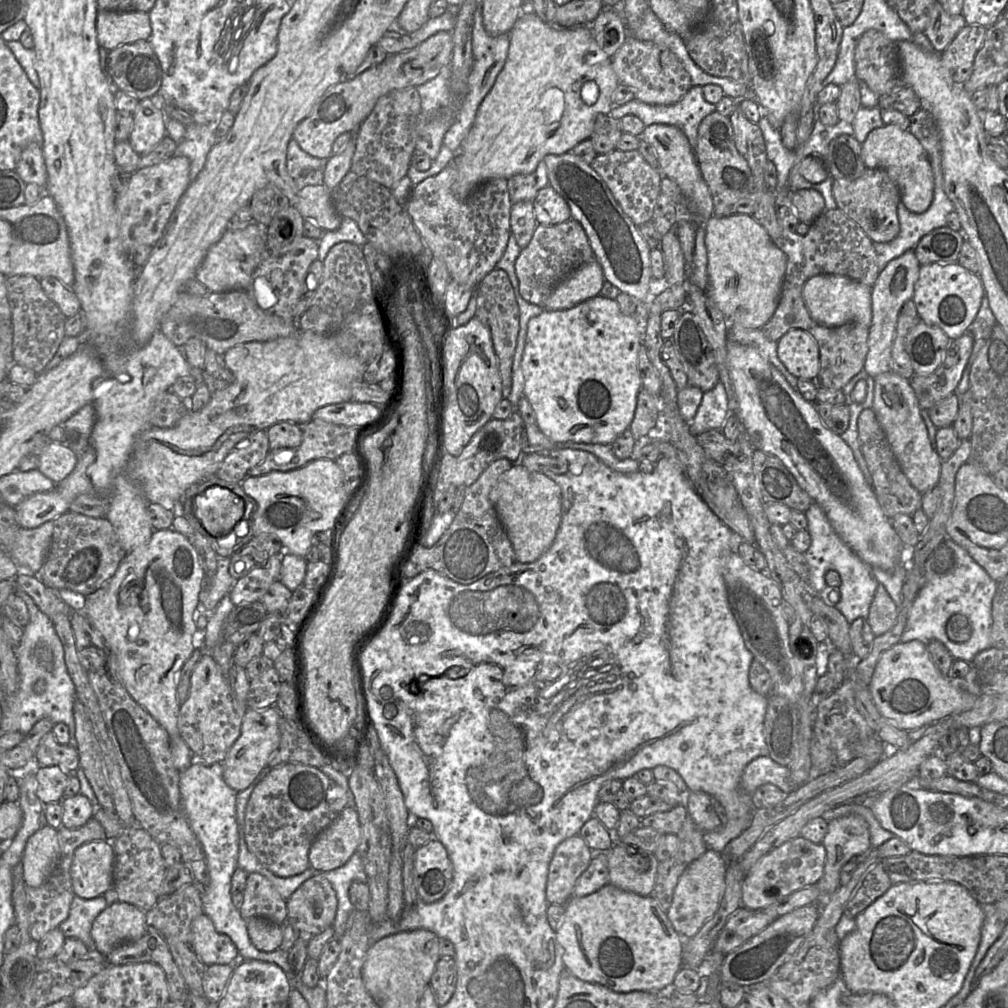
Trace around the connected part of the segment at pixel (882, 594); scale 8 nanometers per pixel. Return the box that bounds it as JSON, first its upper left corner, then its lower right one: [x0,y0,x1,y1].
[868,584,897,636]

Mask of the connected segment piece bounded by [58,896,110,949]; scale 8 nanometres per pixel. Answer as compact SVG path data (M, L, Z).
M75 896L67 919L58 927L65 938L81 940L90 949L93 947L91 928L96 917L110 905L103 896L83 899Z

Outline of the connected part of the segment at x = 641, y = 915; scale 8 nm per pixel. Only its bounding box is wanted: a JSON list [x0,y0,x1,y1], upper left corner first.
[556,883,684,993]

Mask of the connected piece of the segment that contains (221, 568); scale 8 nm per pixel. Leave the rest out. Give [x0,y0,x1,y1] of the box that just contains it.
[199,556,238,610]

